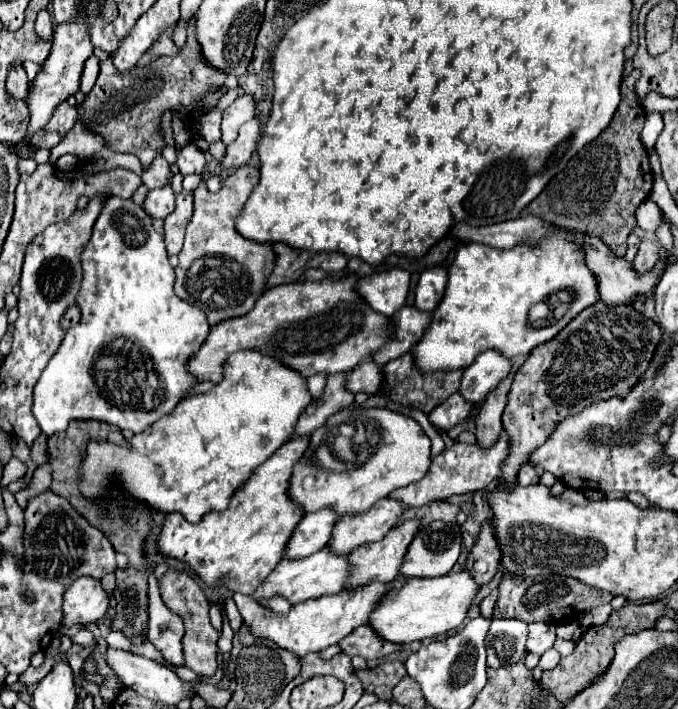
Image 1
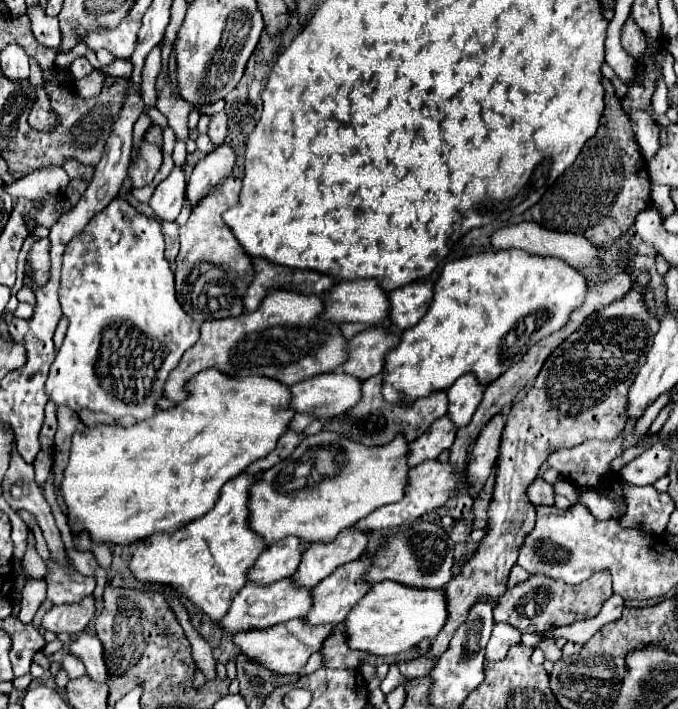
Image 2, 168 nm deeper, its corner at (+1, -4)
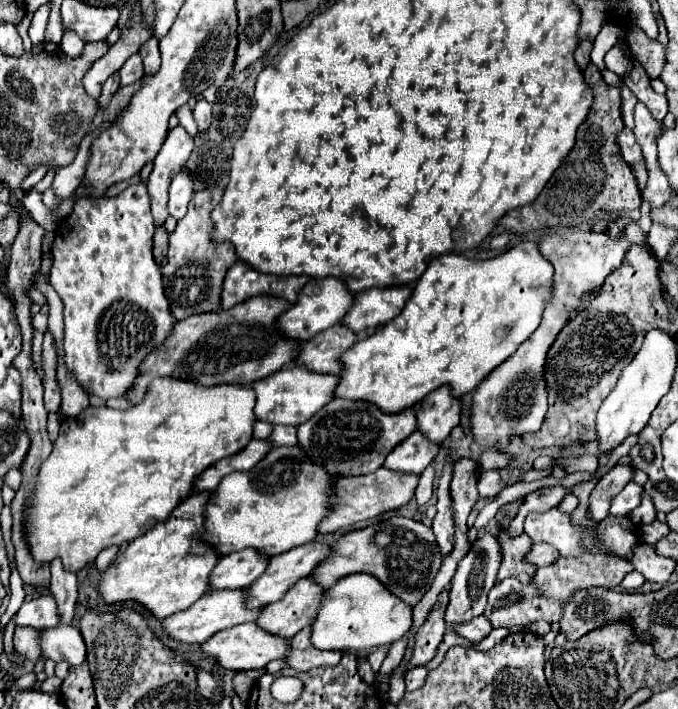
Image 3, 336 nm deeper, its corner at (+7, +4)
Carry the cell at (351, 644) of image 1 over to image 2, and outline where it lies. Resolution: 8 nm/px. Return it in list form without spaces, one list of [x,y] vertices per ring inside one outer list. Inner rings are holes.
[[[339,628],[331,630],[319,652],[327,668],[357,668],[359,662],[369,656],[365,652],[349,652],[349,648],[345,648],[345,634],[339,632]]]

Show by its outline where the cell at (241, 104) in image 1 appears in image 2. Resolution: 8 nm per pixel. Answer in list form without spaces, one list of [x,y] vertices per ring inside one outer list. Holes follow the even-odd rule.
[[[217,112],[211,116],[207,134],[213,140],[213,144],[217,144],[217,146],[225,140],[225,134],[227,134],[227,114],[225,112]]]

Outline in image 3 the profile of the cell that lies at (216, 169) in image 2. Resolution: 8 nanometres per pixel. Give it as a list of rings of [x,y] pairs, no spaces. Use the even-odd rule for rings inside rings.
[[[179,172],[169,188],[169,214],[175,216],[177,220],[185,216],[187,206],[193,198],[193,184],[191,184],[191,176],[187,176],[187,172]]]

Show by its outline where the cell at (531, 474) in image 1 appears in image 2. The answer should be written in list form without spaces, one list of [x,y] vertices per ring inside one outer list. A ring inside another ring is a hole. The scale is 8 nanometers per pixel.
[[[537,478],[531,486],[529,486],[529,500],[539,506],[539,504],[547,504],[547,506],[553,506],[555,504],[555,492],[553,492],[553,486],[547,484],[545,480]]]

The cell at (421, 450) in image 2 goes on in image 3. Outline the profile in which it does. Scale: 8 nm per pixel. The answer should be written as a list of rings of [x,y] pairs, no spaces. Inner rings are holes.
[[[415,430],[391,456],[385,460],[385,468],[389,470],[399,470],[399,472],[415,472],[421,474],[427,464],[437,456],[439,446],[431,444],[431,440],[423,438],[423,432]]]

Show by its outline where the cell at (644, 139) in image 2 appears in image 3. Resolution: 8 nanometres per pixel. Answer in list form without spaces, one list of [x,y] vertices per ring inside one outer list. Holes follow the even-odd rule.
[[[607,22],[599,36],[595,38],[595,46],[593,46],[593,52],[591,52],[591,62],[599,68],[599,70],[605,70],[605,62],[603,62],[603,56],[623,38],[623,30],[613,24],[613,22]]]

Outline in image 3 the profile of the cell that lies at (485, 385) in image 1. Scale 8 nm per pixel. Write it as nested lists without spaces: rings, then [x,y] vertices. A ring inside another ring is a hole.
[[[441,386],[423,398],[421,408],[417,412],[417,430],[421,430],[431,442],[441,444],[449,436],[449,432],[459,424],[459,418],[461,398],[453,396],[451,386]]]

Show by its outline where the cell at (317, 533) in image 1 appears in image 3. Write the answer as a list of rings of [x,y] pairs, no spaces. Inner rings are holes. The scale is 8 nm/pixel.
[[[233,552],[231,556],[223,556],[215,570],[211,572],[211,586],[215,590],[223,588],[247,588],[267,570],[269,556],[263,556],[261,552]]]

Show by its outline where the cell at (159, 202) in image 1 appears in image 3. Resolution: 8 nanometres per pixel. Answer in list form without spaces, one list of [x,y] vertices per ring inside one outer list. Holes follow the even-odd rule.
[[[175,126],[169,130],[165,144],[161,146],[155,162],[153,172],[147,182],[149,198],[151,198],[151,212],[155,218],[155,224],[163,224],[169,216],[167,212],[167,188],[175,174],[183,168],[187,162],[187,156],[193,152],[193,138],[187,134],[183,126]]]

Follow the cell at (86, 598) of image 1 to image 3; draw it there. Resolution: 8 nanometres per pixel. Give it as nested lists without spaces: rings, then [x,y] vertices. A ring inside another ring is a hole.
[[[33,596],[29,602],[23,602],[15,616],[17,626],[33,628],[53,628],[59,622],[59,612],[53,596]]]

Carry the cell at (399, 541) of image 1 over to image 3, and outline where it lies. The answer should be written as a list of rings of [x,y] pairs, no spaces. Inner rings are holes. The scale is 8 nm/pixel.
[[[311,576],[301,578],[279,602],[269,604],[259,616],[257,624],[267,632],[291,638],[305,626],[311,626],[319,604],[323,602],[325,588]]]

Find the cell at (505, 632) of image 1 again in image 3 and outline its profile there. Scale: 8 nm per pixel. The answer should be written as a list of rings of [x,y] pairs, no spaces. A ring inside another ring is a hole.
[[[479,616],[479,618],[475,618],[475,620],[471,620],[471,622],[467,622],[467,624],[459,626],[459,628],[455,628],[455,632],[457,632],[459,636],[467,638],[467,640],[473,642],[473,644],[479,644],[491,630],[493,630],[493,626],[491,626],[491,622],[487,620],[487,616]]]

